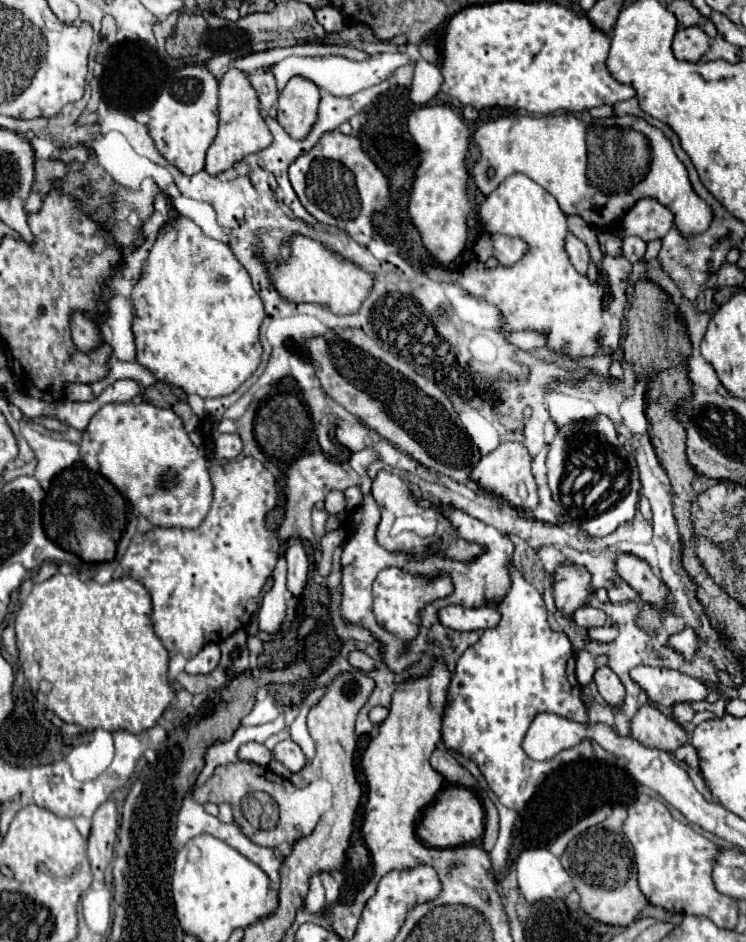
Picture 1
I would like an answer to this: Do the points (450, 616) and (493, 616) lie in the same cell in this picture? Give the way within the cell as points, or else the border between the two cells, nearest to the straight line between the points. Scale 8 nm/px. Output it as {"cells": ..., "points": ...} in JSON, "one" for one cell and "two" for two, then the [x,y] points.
{"cells":"one","points":[[477,618],[492,614]]}

